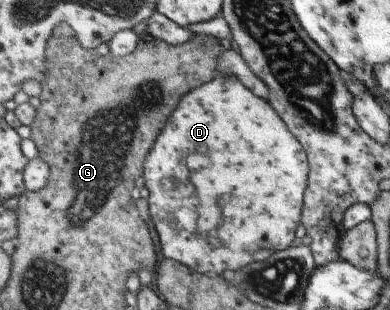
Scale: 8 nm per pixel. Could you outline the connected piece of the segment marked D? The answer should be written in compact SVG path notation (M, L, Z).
M217 76L212 82L205 84L192 92L189 92L175 108L162 135L156 141L153 152L149 154L147 166L145 166L145 178L149 190L151 190L150 220L157 226L163 256L166 259L185 264L188 268L205 275L228 275L239 271L253 262L261 262L269 259L273 254L282 252L292 245L299 243L297 240L297 228L302 224L305 208L305 192L308 190L308 178L310 174L310 163L308 153L297 140L295 134L287 128L283 118L268 101L257 97L237 76Z

